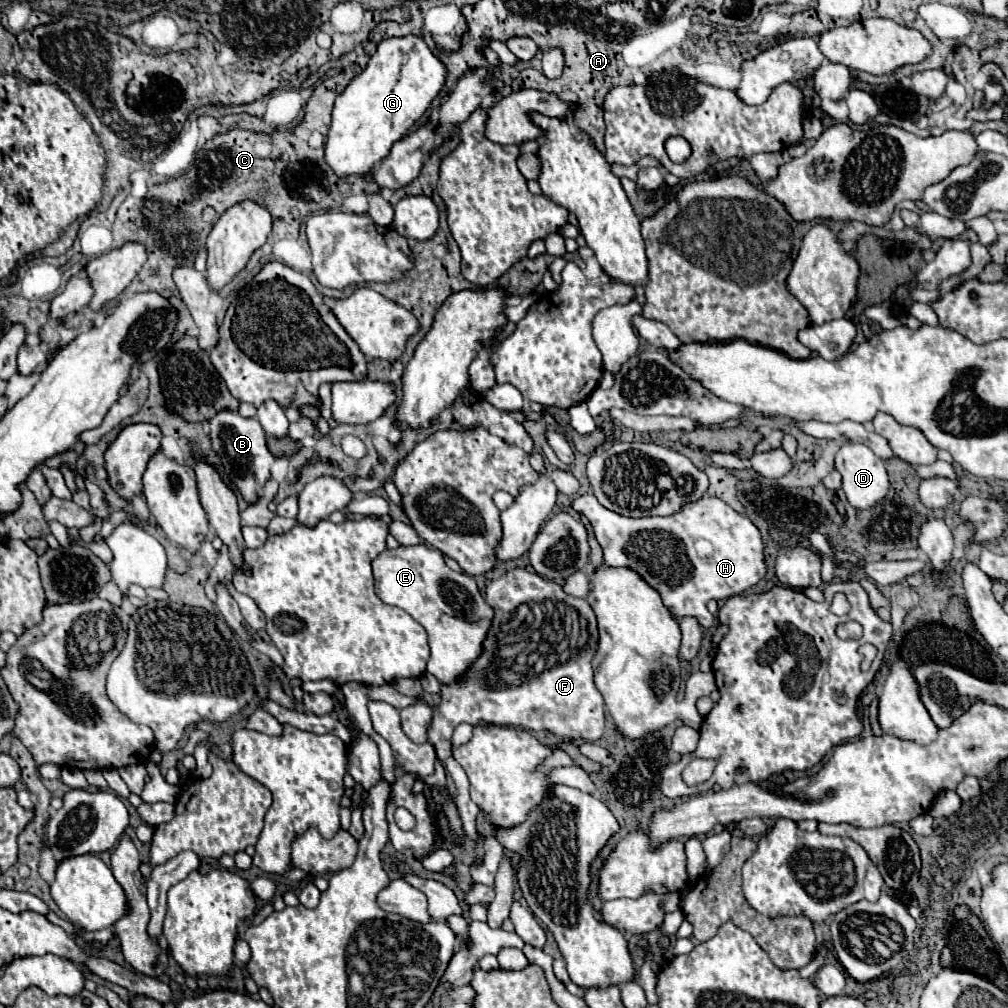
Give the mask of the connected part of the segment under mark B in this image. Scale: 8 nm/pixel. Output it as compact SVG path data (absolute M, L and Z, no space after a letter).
M221 410L221 414L215 414L209 424L213 450L221 458L219 470L223 480L231 488L237 488L249 504L255 504L259 498L257 490L263 488L263 484L269 480L269 470L275 460L275 456L269 452L265 444L265 432L261 430L261 424L257 422L257 418L243 418L239 412L233 410Z

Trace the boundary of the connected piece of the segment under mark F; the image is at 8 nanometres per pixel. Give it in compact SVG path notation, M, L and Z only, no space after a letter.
M515 568L493 580L485 592L487 604L495 610L491 628L485 636L483 650L475 658L473 666L465 670L463 678L451 684L441 686L441 702L433 712L433 720L429 724L429 742L433 744L437 758L445 764L445 770L451 774L457 786L457 808L463 820L465 834L471 840L479 838L475 828L475 818L479 814L479 806L469 798L469 780L465 770L457 764L451 754L451 734L457 724L467 722L475 724L499 724L499 726L515 726L523 730L549 730L559 740L587 740L593 742L601 738L605 726L605 702L601 692L593 682L591 658L597 650L597 622L591 606L585 598L573 598L563 592L563 588L547 578L541 578L535 572L525 568Z

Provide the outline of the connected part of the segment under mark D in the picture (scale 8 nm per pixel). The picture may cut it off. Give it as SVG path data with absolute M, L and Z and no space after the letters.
M849 442L835 454L835 468L843 476L843 490L851 506L871 508L889 490L885 462L865 444Z

